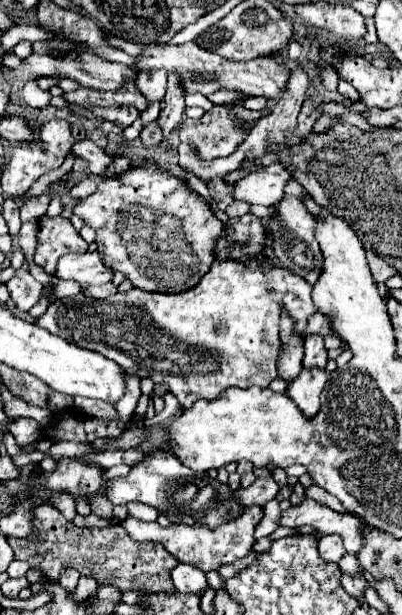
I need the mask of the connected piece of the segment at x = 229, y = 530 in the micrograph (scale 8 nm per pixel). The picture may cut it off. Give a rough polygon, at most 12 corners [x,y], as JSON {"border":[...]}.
{"border":[[262,507],[216,531],[204,523],[118,521],[134,541],[158,541],[182,563],[218,571],[252,551]]}

